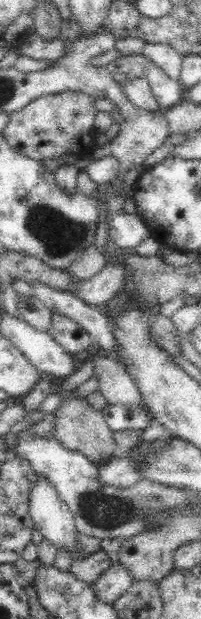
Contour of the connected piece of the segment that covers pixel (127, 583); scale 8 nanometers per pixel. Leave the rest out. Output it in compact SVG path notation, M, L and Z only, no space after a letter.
M117 562L110 565L102 575L93 583L93 592L96 599L104 603L115 602L132 585L132 576L126 568Z

